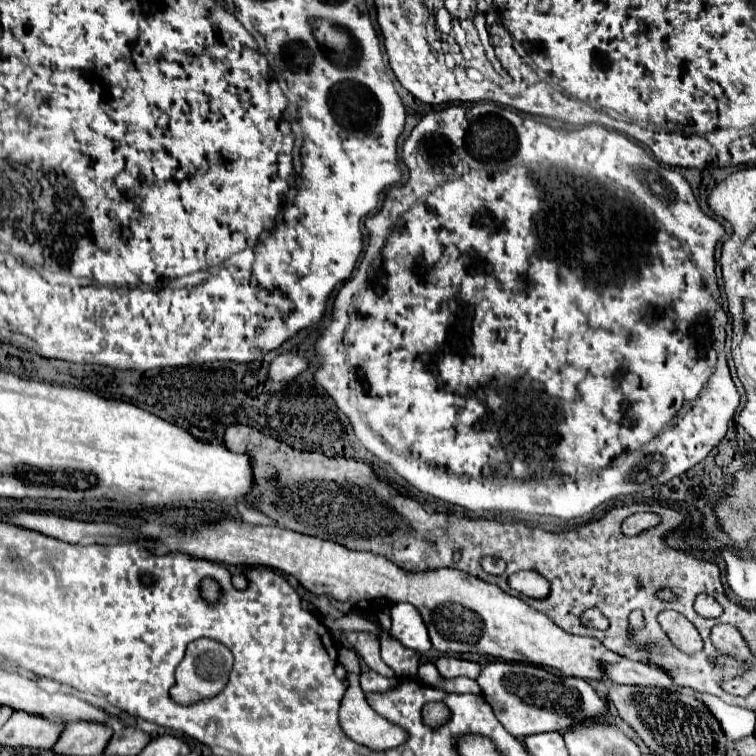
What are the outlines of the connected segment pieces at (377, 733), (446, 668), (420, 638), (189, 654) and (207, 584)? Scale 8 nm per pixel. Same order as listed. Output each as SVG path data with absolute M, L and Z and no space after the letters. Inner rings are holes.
M341 646L339 648L339 664L347 670L347 684L349 684L347 692L343 696L343 702L341 702L341 710L339 710L339 724L345 730L345 734L353 742L357 742L361 746L369 746L371 750L377 750L377 752L383 752L383 750L403 744L407 740L407 732L403 728L391 724L389 720L381 718L371 706L367 706L367 700L365 700L363 690L359 686L359 658L357 658L355 650Z
M441 656L435 662L437 670L441 676L445 678L457 678L457 676L467 676L467 678L477 678L481 664L477 662L469 662L469 660L461 660L461 658L453 658L453 656Z
M393 604L391 618L393 618L393 626L390 628L390 635L405 648L411 648L415 652L427 652L431 648L427 626L421 614L417 614L415 606Z
M207 638L195 640L187 646L185 658L181 660L181 664L175 670L175 686L171 688L171 694L181 704L191 704L201 698L215 696L227 684L231 664L233 664L233 656L223 644L219 644L215 640L207 640Z
M203 580L203 584L201 584L201 592L203 592L203 598L207 598L207 600L217 600L217 596L219 596L219 586L213 582L213 580Z

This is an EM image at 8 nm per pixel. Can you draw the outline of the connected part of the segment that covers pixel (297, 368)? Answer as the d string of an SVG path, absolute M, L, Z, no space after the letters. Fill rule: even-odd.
M279 354L267 370L267 380L273 382L287 382L293 380L295 376L299 376L301 372L305 372L307 368L307 360L297 356L297 354Z

